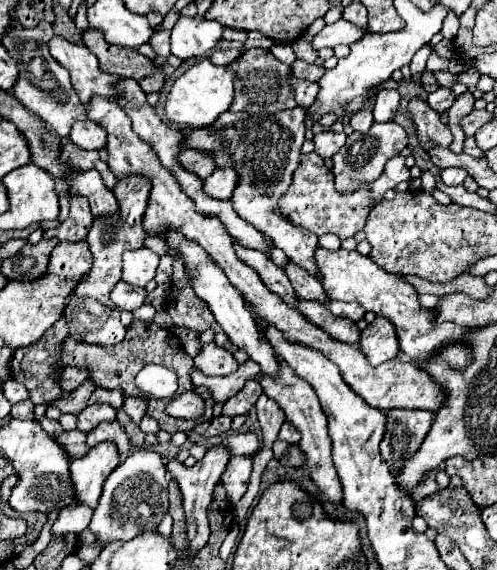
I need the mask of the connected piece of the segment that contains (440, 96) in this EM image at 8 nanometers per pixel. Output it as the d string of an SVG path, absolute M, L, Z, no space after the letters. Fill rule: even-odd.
M439 88L437 92L431 92L431 94L429 94L427 104L429 104L433 110L437 110L437 112L445 112L445 110L451 106L453 100L455 100L455 96L451 94L449 88Z

